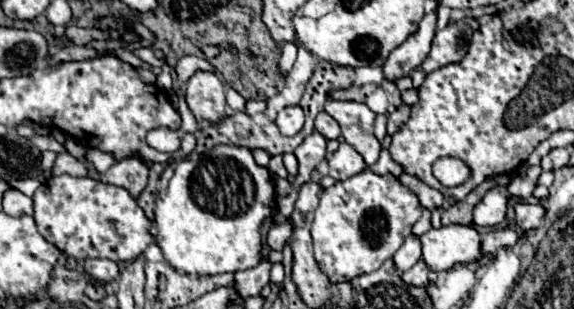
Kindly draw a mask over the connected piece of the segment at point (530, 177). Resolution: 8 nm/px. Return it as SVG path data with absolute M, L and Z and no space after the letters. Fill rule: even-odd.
M532 167L530 171L524 171L522 175L518 175L510 185L508 185L508 191L510 195L514 197L522 197L522 199L528 199L538 183L538 177L540 177L542 169L540 167Z

